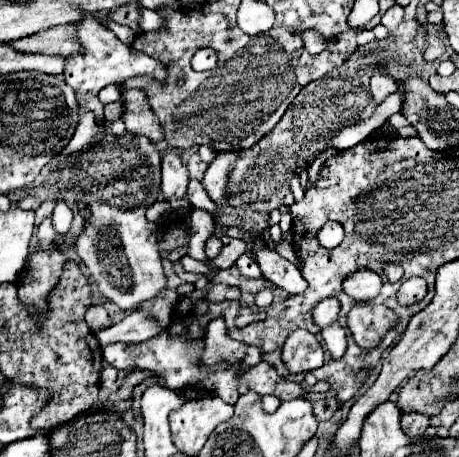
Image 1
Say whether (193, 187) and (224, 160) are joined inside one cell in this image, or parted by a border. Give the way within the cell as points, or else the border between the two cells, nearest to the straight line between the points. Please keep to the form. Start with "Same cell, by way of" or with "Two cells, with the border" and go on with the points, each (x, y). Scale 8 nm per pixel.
Two cells, with the border (202, 183), (204, 190), (208, 193), (208, 196), (217, 205)

